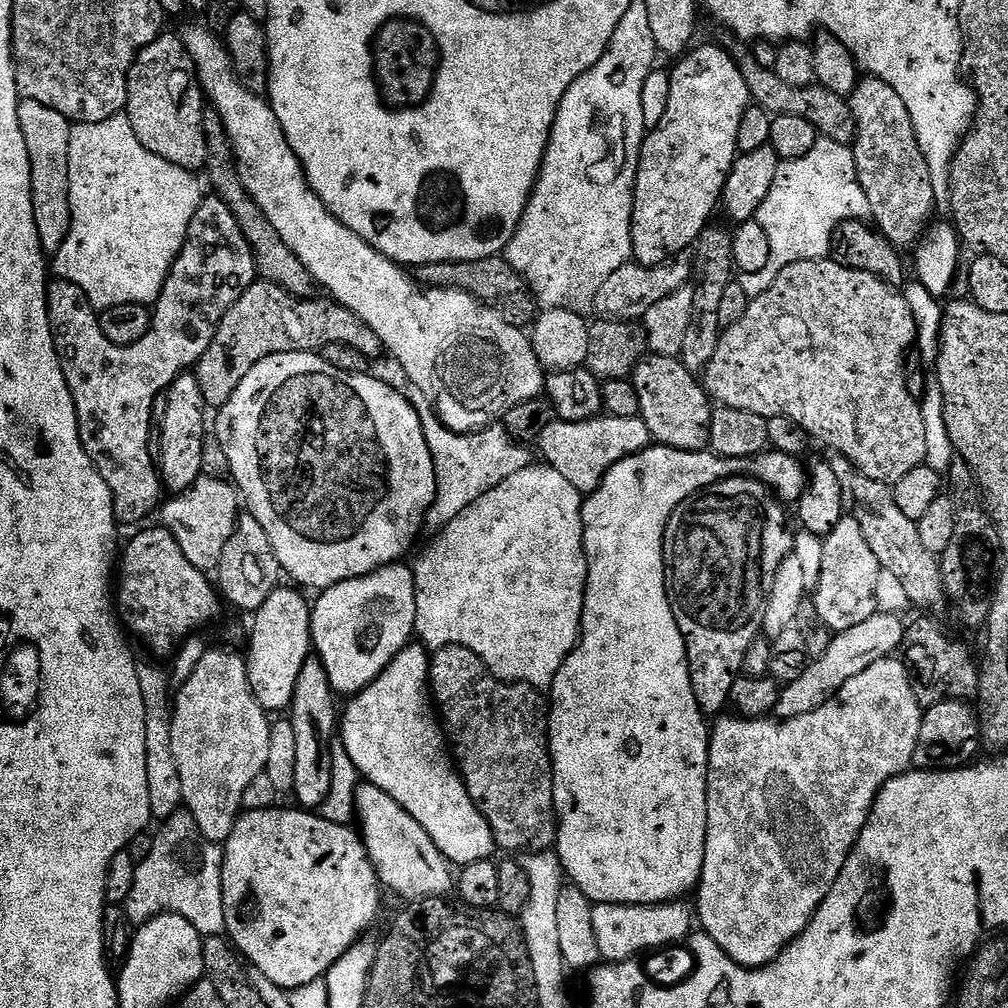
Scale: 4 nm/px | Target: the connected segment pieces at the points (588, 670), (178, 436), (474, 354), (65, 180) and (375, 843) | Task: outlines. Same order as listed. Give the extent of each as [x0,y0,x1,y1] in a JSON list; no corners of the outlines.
[[548,446,806,904],[158,374,206,494],[182,24,546,434],[18,99,73,254],[355,782,454,902]]

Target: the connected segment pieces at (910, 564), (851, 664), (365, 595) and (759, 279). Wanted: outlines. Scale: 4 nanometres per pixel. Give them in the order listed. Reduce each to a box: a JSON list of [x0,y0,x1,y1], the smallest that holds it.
[[826,451,948,610],[775,611,906,721],[311,563,416,693],[738,137,868,298]]

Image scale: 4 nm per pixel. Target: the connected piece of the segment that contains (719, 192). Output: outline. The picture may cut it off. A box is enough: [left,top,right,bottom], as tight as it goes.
[631,44,750,268]

